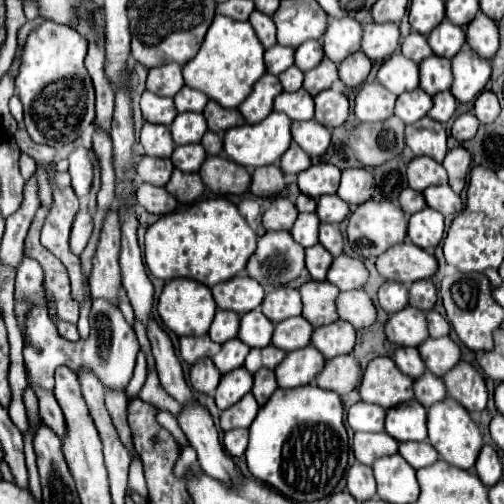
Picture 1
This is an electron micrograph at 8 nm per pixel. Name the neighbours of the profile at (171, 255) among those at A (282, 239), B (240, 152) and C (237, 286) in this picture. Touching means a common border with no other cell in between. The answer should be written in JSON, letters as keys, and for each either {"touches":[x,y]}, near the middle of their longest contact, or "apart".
{"A":{"touches":[252,253]},"B":"apart","C":{"touches":[227,280]}}

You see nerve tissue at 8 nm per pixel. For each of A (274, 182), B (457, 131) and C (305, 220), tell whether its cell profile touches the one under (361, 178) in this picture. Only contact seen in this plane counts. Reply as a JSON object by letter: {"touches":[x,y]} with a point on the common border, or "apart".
{"A":"apart","B":"apart","C":"apart"}

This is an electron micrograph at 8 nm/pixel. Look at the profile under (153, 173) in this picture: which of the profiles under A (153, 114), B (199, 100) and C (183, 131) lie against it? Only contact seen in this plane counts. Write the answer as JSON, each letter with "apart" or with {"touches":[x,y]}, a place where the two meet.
{"A":"apart","B":"apart","C":"apart"}

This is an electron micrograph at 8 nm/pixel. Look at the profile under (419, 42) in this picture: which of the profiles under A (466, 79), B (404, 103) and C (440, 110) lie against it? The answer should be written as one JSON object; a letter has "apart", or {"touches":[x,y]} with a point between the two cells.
{"A":"apart","B":"apart","C":"apart"}

